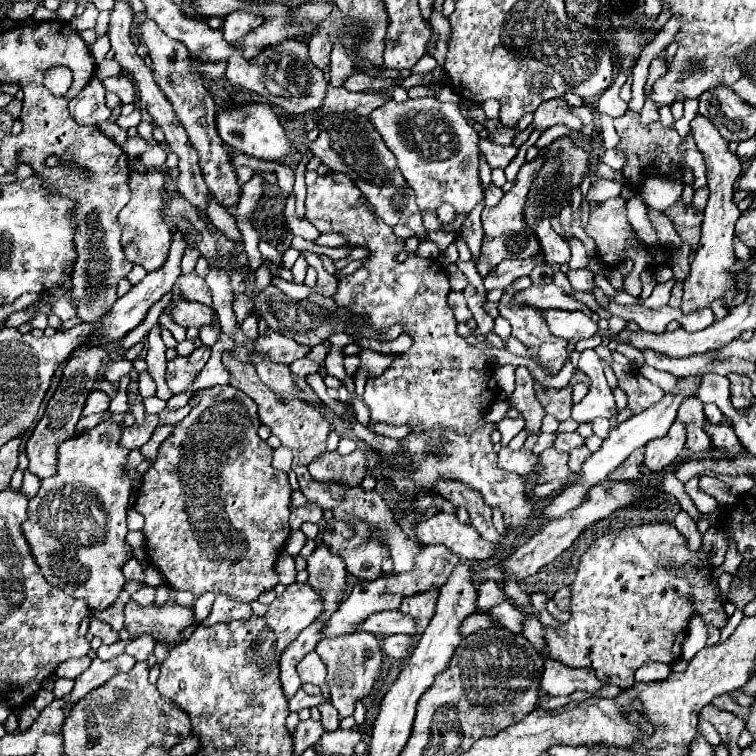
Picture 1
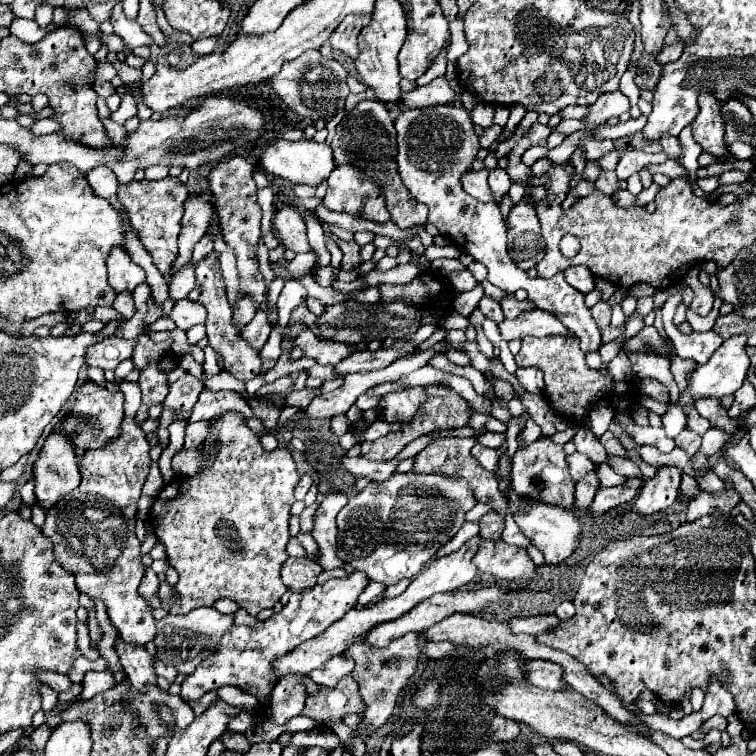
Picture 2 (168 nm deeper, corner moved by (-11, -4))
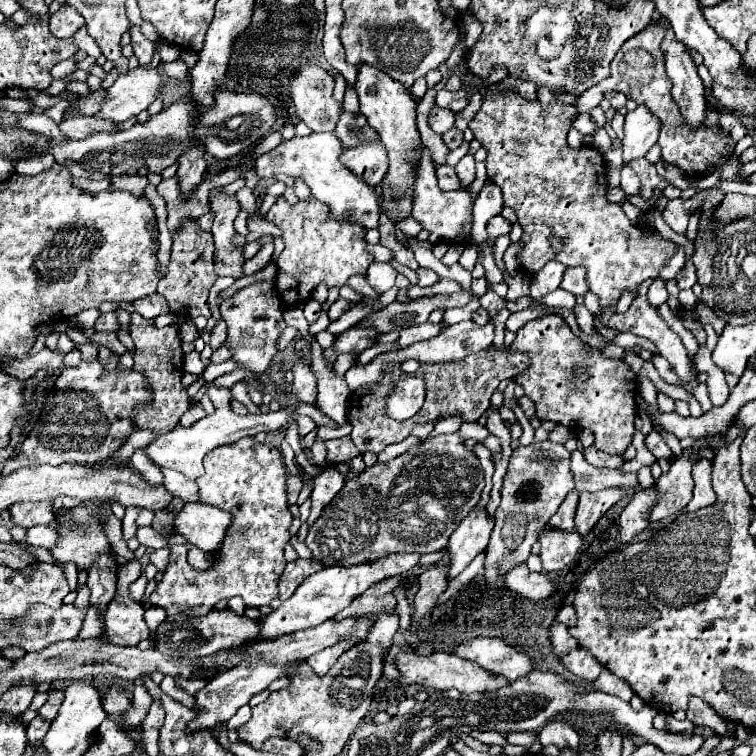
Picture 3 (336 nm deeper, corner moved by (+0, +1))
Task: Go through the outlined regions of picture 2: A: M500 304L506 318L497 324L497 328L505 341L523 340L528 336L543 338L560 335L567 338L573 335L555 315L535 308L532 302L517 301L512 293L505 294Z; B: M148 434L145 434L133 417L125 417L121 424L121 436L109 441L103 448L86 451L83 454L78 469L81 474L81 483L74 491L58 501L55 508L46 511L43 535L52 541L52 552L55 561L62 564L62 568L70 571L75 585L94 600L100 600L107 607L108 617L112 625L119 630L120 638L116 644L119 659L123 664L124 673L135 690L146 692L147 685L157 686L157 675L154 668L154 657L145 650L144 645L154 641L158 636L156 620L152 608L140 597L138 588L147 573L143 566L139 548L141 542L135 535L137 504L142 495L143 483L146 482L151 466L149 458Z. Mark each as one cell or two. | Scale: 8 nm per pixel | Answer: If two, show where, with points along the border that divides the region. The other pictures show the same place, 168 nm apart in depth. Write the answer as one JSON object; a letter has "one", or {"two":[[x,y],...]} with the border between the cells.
{"A":{"two":[[534,307],[520,311],[513,317],[506,318]]},"B":{"two":[[121,637],[124,643],[143,646]]}}

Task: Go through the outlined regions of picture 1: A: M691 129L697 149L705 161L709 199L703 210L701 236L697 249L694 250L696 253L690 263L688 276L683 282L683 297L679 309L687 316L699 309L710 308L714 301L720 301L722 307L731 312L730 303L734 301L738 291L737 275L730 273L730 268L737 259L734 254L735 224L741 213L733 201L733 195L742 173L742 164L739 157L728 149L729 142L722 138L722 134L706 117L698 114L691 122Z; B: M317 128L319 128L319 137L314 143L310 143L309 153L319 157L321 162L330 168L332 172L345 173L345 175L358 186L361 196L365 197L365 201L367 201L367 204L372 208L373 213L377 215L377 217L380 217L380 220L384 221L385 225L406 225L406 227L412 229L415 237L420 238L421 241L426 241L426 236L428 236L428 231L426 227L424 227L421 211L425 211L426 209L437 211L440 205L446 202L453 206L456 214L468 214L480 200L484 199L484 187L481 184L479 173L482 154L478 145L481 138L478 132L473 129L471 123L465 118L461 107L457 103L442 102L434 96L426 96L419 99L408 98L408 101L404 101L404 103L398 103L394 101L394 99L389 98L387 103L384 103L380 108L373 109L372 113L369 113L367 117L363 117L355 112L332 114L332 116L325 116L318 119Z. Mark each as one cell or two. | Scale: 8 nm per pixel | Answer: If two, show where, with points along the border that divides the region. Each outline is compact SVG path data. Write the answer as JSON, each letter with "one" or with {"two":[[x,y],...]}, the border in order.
{"A":"one","B":{"two":[[367,117],[395,156],[404,180],[415,193],[415,203],[420,211]]}}

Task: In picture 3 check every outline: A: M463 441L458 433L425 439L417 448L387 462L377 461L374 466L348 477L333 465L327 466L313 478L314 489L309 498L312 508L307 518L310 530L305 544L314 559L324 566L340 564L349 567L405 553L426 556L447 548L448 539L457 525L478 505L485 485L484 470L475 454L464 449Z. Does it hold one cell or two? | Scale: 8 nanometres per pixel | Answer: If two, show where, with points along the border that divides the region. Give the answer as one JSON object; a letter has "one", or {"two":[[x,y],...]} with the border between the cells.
{"A":{"two":[[346,476],[341,488],[311,526]]}}

